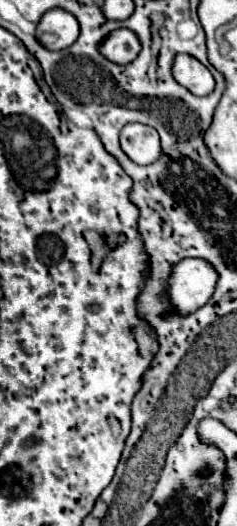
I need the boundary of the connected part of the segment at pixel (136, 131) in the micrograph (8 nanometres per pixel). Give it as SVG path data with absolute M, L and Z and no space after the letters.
M127 124L119 134L121 150L139 166L153 164L161 156L157 130L145 124Z

